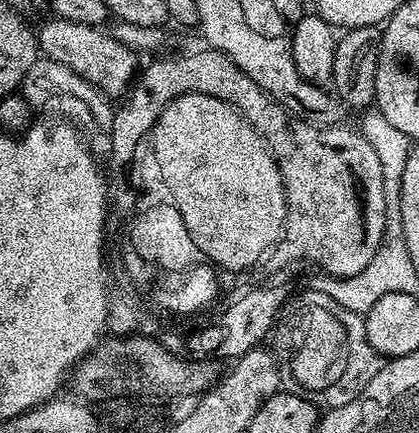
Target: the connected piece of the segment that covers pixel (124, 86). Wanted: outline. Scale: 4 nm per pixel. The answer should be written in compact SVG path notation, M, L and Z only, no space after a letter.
M59 19L51 20L38 29L38 45L43 52L44 49L48 52L45 53L47 60L70 67L80 78L89 81L107 98L123 98L138 73L137 54L133 53L130 47L118 43L118 39L114 39L111 32L103 28Z

